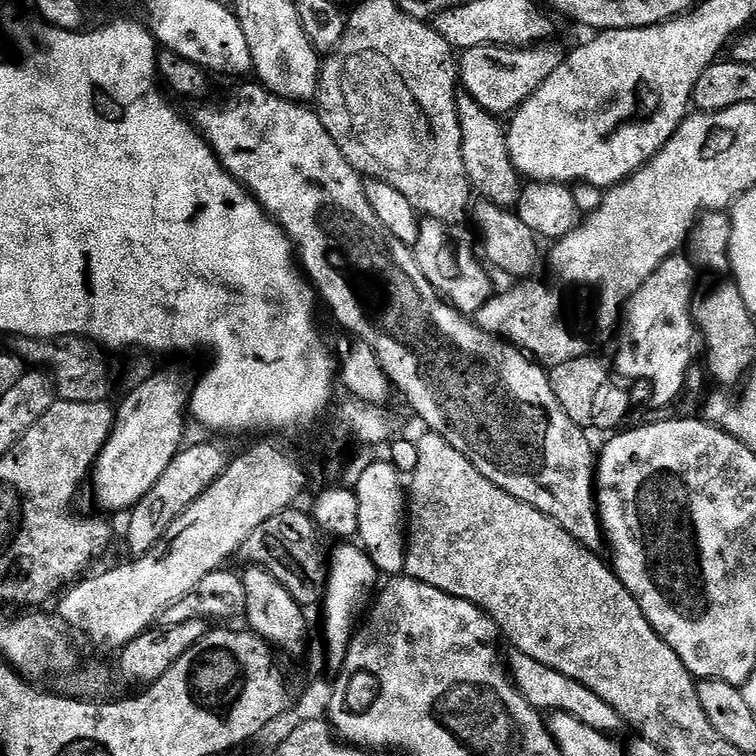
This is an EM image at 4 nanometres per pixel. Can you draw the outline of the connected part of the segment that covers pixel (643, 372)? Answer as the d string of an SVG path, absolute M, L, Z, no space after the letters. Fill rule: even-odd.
M687 255L670 256L650 274L623 309L624 337L620 340L615 371L621 377L624 375L625 381L652 380L652 404L656 408L664 408L679 398L680 391L685 391L688 372L694 367L692 343L698 340L698 329L692 318L698 295L696 274L698 268Z

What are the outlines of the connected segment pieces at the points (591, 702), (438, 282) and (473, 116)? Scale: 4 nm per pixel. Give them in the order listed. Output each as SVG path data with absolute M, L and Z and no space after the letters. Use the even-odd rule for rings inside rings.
M512 650L506 656L506 667L516 685L516 688L542 714L551 714L554 712L565 712L578 722L586 722L594 730L605 734L617 734L616 732L625 731L626 725L624 719L614 710L614 706L606 706L594 690L582 686L582 682L574 682L574 678L566 678L566 674L558 674L558 670L550 670L550 666L542 666L542 662L534 662L530 654Z
M423 219L414 253L420 275L426 279L430 288L457 312L474 316L493 296L494 289L487 272L482 268L483 263L472 250L469 236L461 230L461 227L446 225L440 220Z
M460 94L456 97L456 109L458 110L458 122L462 130L462 162L466 166L468 181L472 184L472 191L480 200L489 200L492 204L497 204L509 210L515 209L520 202L522 191L522 177L512 164L512 159L508 154L508 137L505 125L501 123L492 113L487 112L474 98L467 94Z

